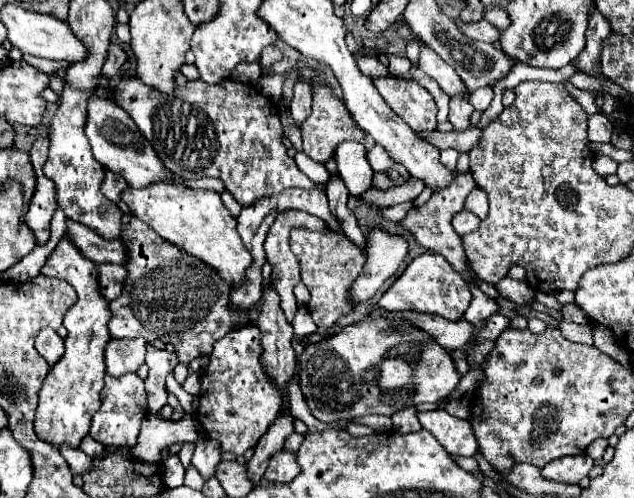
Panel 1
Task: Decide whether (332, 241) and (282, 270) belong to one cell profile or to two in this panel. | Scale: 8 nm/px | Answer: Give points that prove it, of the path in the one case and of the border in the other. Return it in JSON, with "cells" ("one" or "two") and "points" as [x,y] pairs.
{"cells":"two","points":[[302,282],[301,265],[298,263],[297,257],[290,251],[290,235],[292,231],[294,229],[307,229],[324,233],[330,231]]}

